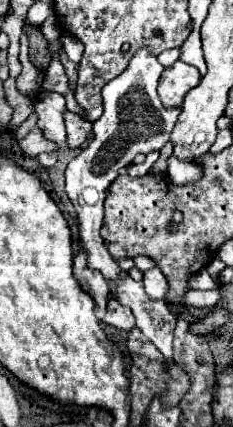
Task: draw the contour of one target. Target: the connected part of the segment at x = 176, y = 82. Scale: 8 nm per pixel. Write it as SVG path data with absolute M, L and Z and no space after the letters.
M176 61L170 69L164 69L160 77L158 95L164 107L180 107L184 95L200 83L200 73L196 67Z

